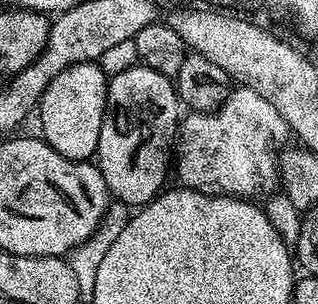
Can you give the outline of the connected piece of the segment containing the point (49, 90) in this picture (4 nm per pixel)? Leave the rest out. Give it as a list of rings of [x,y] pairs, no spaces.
[[[94,62],[70,65],[70,69],[62,69],[62,73],[46,85],[46,93],[42,93],[38,104],[39,134],[45,143],[62,153],[62,157],[88,161],[95,156],[108,108],[108,81],[109,76],[99,62]]]

